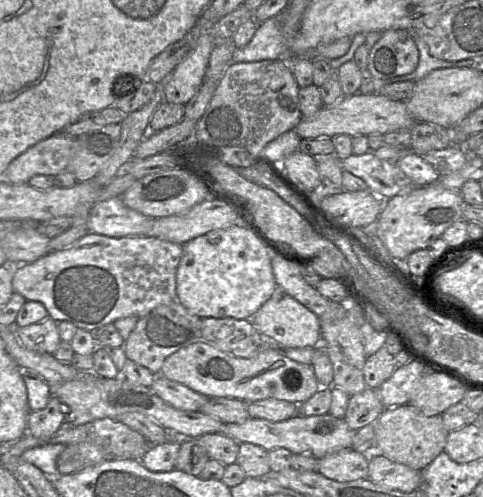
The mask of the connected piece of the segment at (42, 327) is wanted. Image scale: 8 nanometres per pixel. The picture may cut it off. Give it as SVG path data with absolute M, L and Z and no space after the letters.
M49 316L44 321L26 327L15 327L20 343L27 349L38 353L53 355L61 341L57 322Z

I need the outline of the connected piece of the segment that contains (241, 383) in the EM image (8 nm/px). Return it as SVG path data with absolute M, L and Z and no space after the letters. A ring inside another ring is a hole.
M204 341L183 347L168 356L164 360L159 374L171 381L181 383L207 398L225 397L242 400L247 403L274 398L299 405L320 389L320 384L312 365L291 360L283 354L282 349L264 349L252 358L241 358L222 352Z

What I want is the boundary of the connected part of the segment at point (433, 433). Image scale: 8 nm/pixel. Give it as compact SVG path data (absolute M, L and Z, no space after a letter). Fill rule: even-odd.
M404 404L385 408L378 419L373 422L377 452L390 460L421 470L444 451L449 431L445 428L442 416L426 416L419 409Z

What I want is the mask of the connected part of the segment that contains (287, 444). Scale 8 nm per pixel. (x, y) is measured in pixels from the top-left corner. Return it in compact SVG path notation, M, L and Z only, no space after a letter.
M327 413L319 416L296 415L280 422L249 418L242 423L224 423L221 433L238 443L252 443L268 452L273 449L285 448L292 454L306 454L315 459L321 459L341 449L352 448L354 432L344 418L336 418Z

